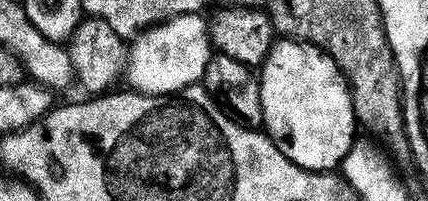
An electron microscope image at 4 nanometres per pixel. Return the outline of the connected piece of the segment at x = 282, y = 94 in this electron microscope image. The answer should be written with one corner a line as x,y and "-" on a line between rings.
277,38
258,71
263,130
294,165
331,172
343,164
358,135
348,82
328,54
311,43

